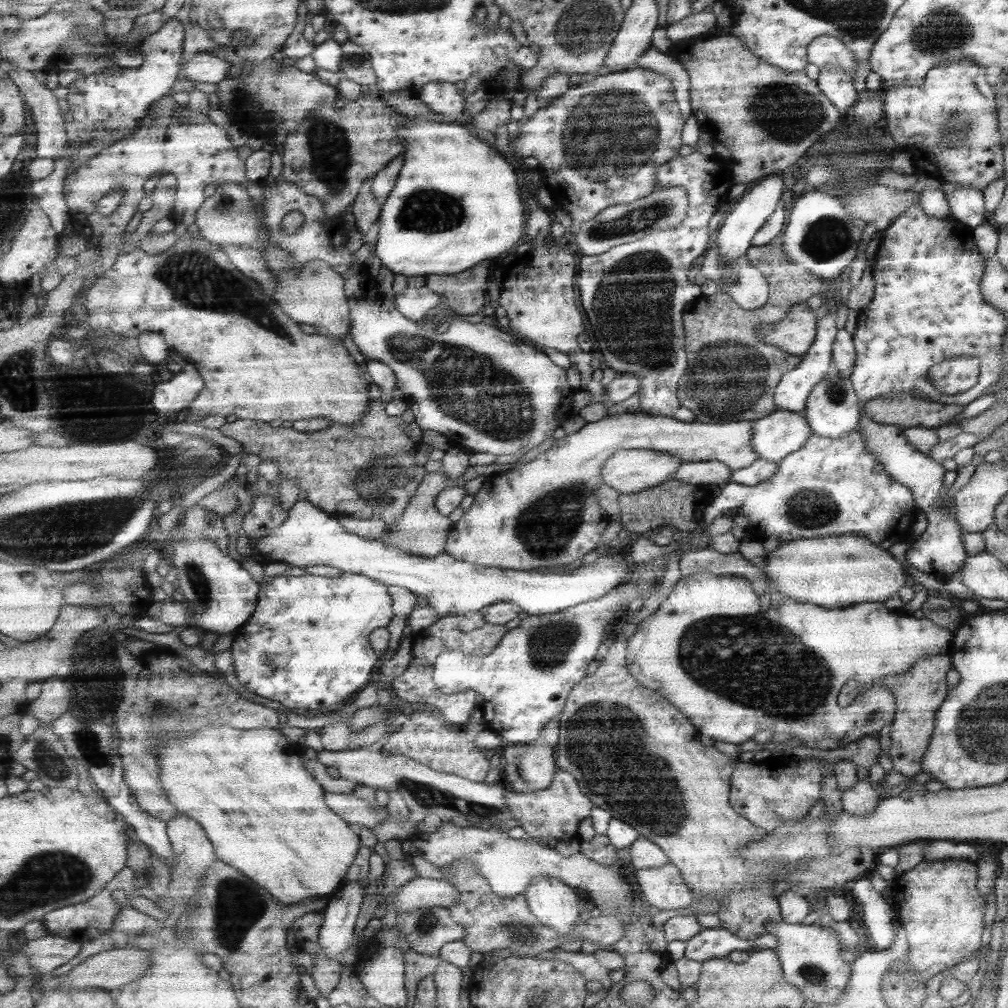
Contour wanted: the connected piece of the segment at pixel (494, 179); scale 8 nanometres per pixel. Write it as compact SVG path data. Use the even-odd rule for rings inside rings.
M407 118L407 120L409 122L405 124L405 128L399 130L401 140L405 142L405 168L401 170L401 176L393 188L393 194L383 206L381 220L379 220L381 234L377 238L375 256L383 262L383 266L395 272L397 276L423 276L423 274L433 274L433 272L449 276L449 274L461 274L461 270L475 268L479 262L485 262L485 260L491 262L507 250L515 252L515 246L521 242L525 234L525 208L523 208L523 198L519 194L519 180L517 180L515 168L497 152L497 148L493 148L493 144L487 144L481 138L477 138L475 132L465 124L459 124L459 122L449 124L441 120L431 120L431 118Z

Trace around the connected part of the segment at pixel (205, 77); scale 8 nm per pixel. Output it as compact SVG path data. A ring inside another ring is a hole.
M205 52L205 54L197 54L195 58L189 58L187 66L183 70L187 72L187 78L191 82L217 84L217 82L229 78L231 64L213 52Z

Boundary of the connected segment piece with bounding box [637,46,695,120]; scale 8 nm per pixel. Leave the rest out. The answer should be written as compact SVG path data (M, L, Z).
M653 46L641 60L637 60L637 68L655 70L655 72L669 76L675 82L677 100L679 100L679 106L681 106L681 112L685 114L685 118L689 120L695 114L691 108L691 98L689 98L689 88L691 88L689 86L689 74L683 68L683 64L679 64L677 58L673 58L671 54L663 54L661 50L657 50Z

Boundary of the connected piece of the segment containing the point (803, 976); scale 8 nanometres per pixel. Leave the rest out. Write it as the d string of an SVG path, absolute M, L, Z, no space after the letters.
M783 920L769 922L767 934L775 936L777 940L777 948L773 950L777 952L785 982L795 986L805 1002L813 1002L815 1006L839 1002L851 976L851 964L841 956L841 944L837 938L839 934L819 926L795 926Z

